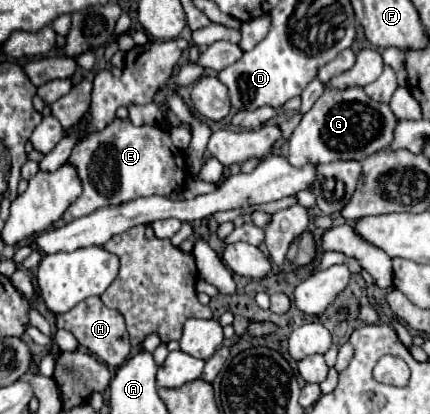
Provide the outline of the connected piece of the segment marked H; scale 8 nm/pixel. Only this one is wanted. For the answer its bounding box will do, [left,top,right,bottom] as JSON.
[55,297,131,367]

